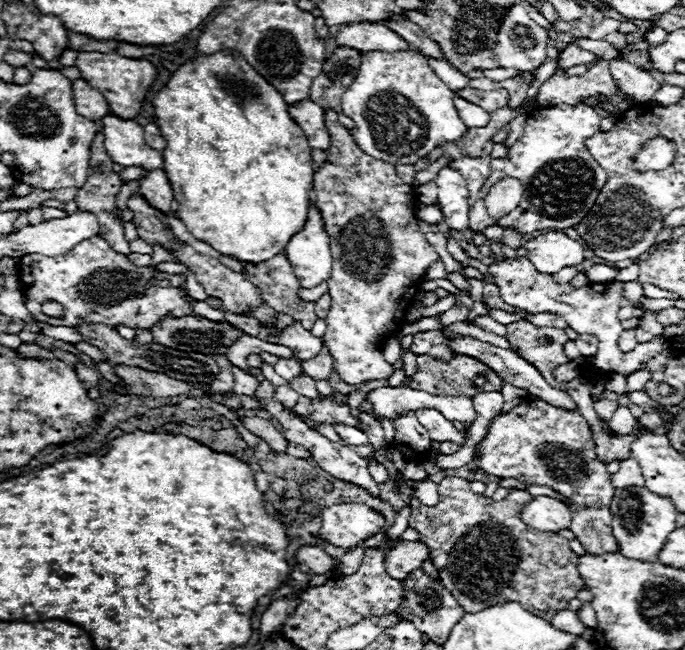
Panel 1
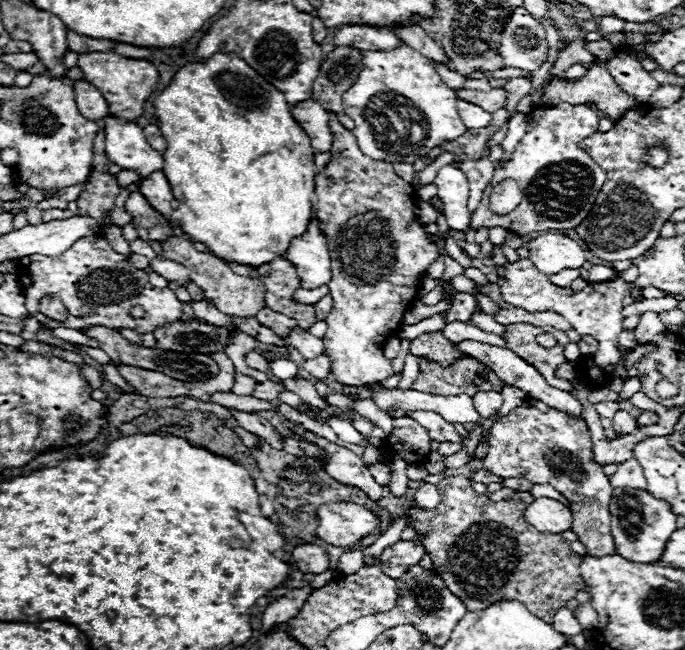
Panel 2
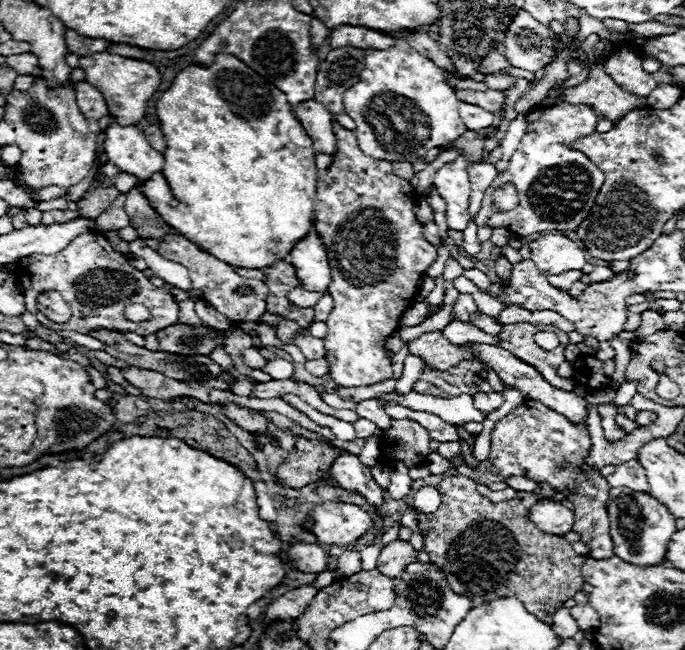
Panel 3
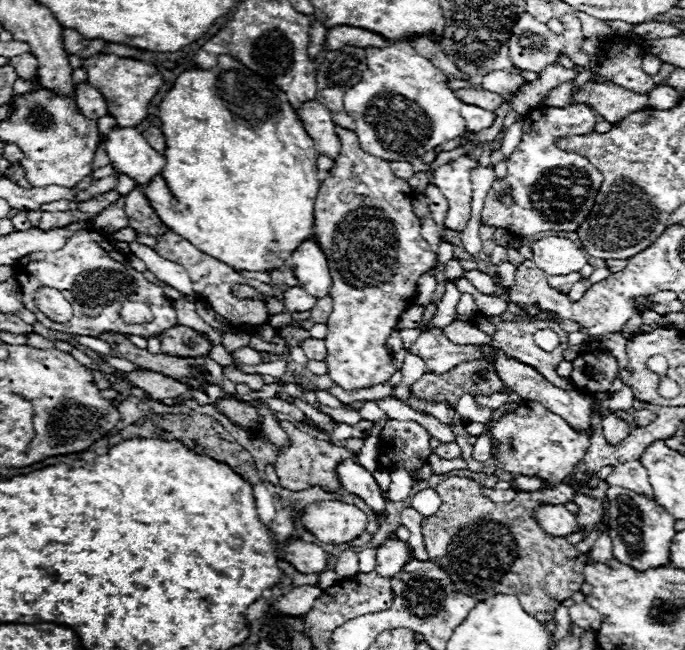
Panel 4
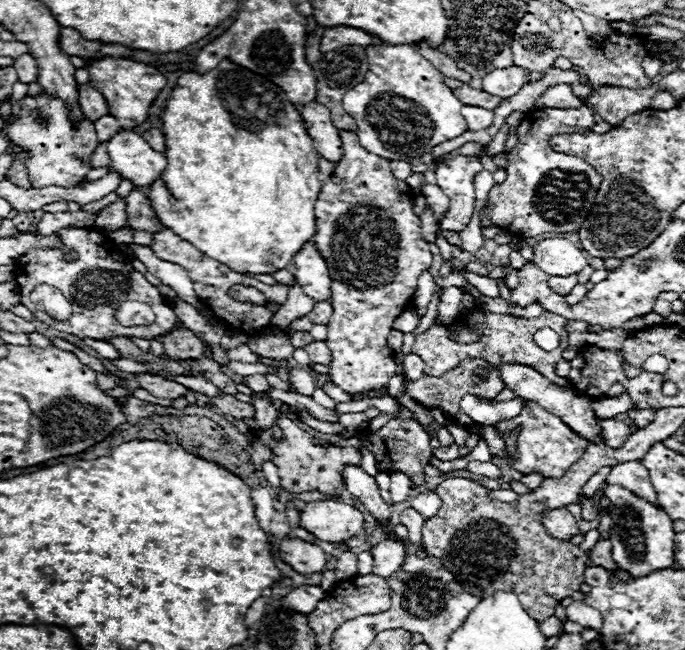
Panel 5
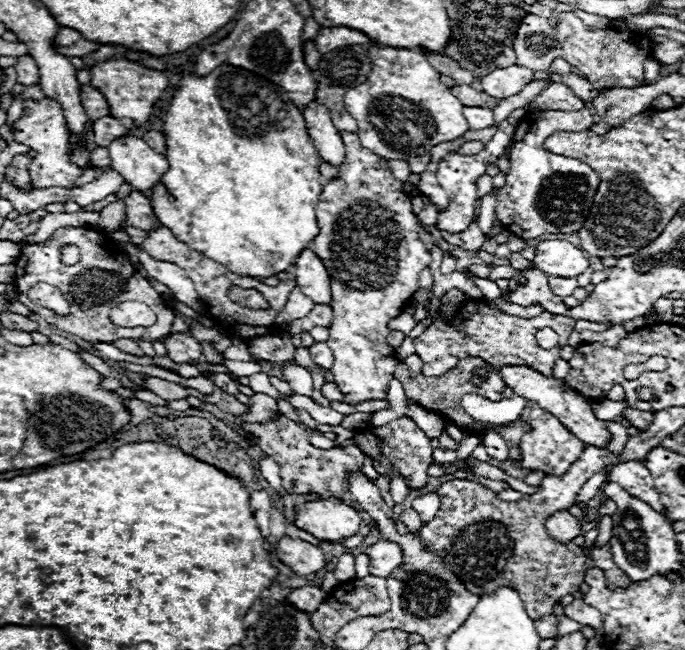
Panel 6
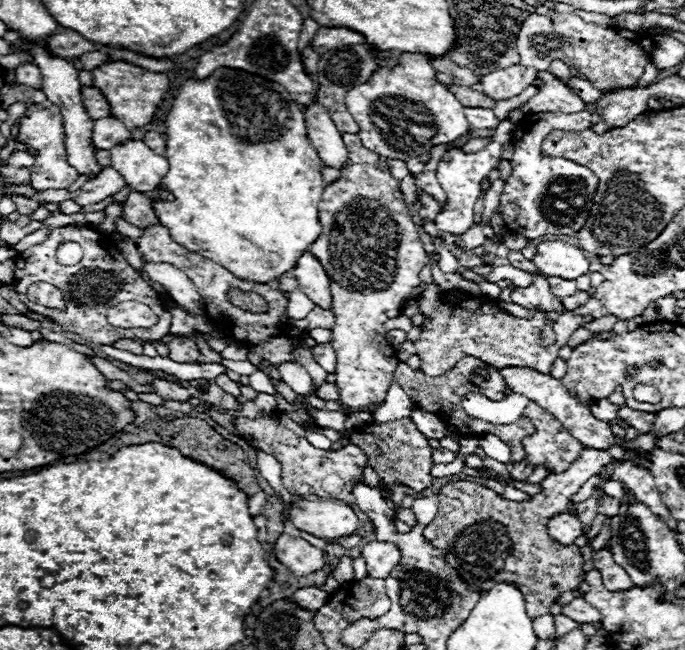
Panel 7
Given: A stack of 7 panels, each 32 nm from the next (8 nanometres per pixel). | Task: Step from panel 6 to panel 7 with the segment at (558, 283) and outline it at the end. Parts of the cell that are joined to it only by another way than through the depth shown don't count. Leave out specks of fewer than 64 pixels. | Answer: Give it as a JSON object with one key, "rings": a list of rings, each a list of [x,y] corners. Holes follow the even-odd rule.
{"rings":[[[548,278],[550,290],[552,294],[556,294],[558,298],[564,296],[572,296],[576,292],[576,280],[560,280],[560,278]]]}

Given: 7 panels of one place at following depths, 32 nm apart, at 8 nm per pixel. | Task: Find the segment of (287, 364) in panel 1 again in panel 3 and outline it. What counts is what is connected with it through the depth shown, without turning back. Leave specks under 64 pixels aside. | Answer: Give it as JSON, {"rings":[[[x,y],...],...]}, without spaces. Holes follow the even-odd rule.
{"rings":[[[280,358],[268,362],[268,364],[262,366],[260,370],[266,372],[266,374],[270,374],[270,376],[276,378],[276,380],[286,380],[286,378],[290,378],[290,376],[294,374],[294,366],[292,366],[292,362],[288,362],[288,360],[280,360]]]}

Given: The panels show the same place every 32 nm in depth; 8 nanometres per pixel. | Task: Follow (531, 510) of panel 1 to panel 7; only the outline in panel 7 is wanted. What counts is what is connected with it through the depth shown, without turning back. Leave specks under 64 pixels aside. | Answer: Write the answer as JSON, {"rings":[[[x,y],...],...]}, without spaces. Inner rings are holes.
{"rings":[[[562,512],[562,514],[554,516],[554,518],[548,522],[548,532],[550,532],[550,536],[552,536],[556,542],[560,542],[560,544],[564,544],[564,546],[570,546],[570,544],[574,544],[574,540],[576,540],[578,536],[584,534],[584,526],[582,526],[582,522],[580,522],[576,516]]]}

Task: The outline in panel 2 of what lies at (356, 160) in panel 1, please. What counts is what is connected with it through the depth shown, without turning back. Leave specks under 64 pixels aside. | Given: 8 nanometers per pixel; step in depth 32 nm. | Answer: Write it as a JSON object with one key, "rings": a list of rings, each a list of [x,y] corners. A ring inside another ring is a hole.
{"rings":[[[330,112],[330,128],[334,134],[330,164],[316,176],[314,190],[314,214],[318,216],[320,230],[328,240],[332,258],[332,280],[328,288],[334,304],[326,318],[328,330],[322,340],[332,364],[332,378],[344,386],[364,386],[382,382],[394,374],[390,360],[384,358],[384,342],[398,332],[396,328],[400,328],[404,312],[416,298],[426,268],[438,260],[438,250],[428,242],[422,224],[414,216],[414,186],[396,176],[390,162],[362,154],[356,136],[336,120],[334,112]]]}

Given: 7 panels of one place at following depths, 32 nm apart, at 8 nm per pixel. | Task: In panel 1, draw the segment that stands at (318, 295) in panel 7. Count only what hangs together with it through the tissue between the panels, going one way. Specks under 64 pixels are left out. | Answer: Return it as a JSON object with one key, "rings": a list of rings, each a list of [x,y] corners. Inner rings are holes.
{"rings":[[[314,204],[310,206],[304,232],[298,232],[288,242],[286,256],[302,288],[314,288],[330,278],[330,238],[322,228],[322,218]]]}

